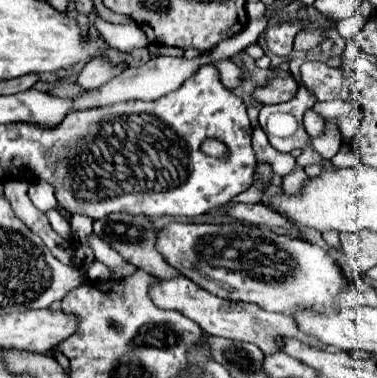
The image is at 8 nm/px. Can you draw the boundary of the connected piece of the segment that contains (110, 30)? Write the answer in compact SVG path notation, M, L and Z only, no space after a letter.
M97 16L93 24L105 36L105 40L119 50L127 52L127 50L133 50L133 48L149 46L145 32L135 22L131 22L127 26L115 26L115 24L109 24L109 22L105 22L103 18Z

